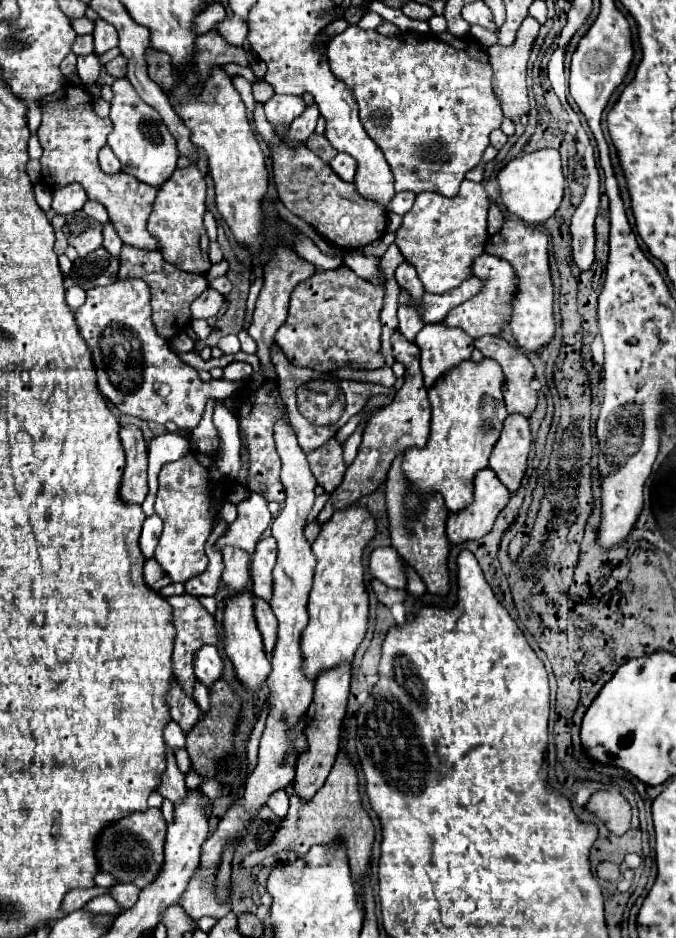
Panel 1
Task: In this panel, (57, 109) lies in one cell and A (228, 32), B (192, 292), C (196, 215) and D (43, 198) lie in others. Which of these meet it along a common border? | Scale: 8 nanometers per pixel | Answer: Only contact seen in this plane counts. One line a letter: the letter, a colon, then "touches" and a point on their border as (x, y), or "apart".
A: apart
B: touches (140, 247)
C: touches (147, 220)
D: touches (46, 185)

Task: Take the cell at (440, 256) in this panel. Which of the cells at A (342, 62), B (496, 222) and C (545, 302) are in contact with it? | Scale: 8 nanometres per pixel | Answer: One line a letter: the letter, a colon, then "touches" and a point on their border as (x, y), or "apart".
A: touches (442, 194)
B: touches (487, 220)
C: touches (485, 243)

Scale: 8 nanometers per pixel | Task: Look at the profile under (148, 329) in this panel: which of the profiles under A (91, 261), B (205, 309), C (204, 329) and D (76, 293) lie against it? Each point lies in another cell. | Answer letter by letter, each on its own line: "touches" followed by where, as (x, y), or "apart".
A: touches (101, 286)
B: apart
C: apart
D: touches (82, 303)

